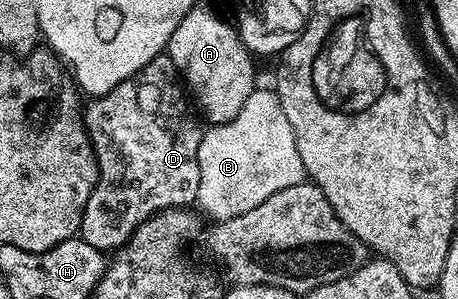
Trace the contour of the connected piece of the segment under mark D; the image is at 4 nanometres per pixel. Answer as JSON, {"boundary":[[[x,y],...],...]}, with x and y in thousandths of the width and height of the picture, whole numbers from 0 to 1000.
{"boundary":[[[365,174],[345,181],[282,268],[255,281],[255,294],[216,328],[199,328],[192,344],[181,368],[181,431],[188,435],[207,512],[216,595],[181,699],[177,793],[203,816],[203,829],[251,843],[275,823],[303,753],[325,739],[334,719],[354,702],[415,692],[432,666],[439,615],[434,485],[443,465],[445,425],[434,421],[426,398],[428,371],[413,338],[391,231]]]}

